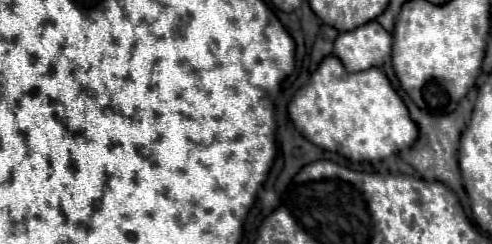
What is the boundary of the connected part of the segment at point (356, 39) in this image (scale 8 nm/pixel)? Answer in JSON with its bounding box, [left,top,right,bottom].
[333,21,391,73]

